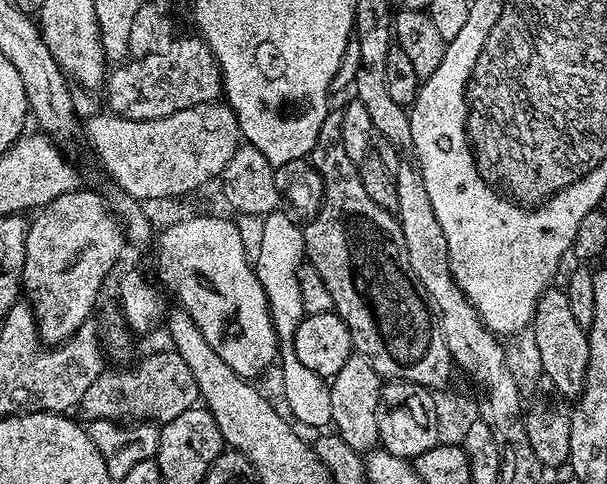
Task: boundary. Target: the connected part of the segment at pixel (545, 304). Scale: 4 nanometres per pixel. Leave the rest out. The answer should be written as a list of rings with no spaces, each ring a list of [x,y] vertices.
[[[548,287],[539,297],[535,308],[534,318],[529,326],[530,332],[535,332],[535,349],[539,352],[539,365],[543,368],[545,376],[551,380],[551,385],[563,397],[577,399],[585,387],[585,367],[589,367],[589,343],[587,342],[587,330],[581,328],[573,310],[569,308],[569,299],[562,288]]]

